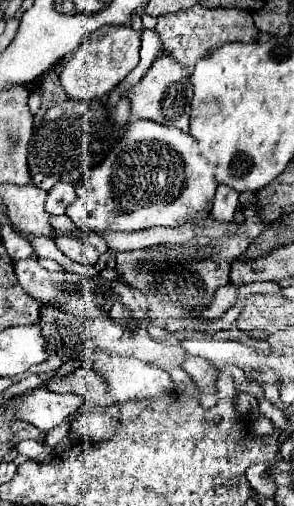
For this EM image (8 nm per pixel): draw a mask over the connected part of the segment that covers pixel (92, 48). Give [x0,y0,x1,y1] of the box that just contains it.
[60,25,140,103]

